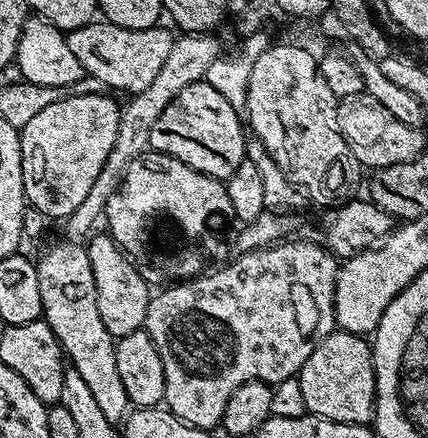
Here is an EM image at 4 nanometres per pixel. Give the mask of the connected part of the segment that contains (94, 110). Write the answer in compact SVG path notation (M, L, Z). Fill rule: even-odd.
M107 93L97 95L73 96L46 105L29 123L20 130L21 173L23 174L23 194L26 202L35 207L48 220L66 220L81 201L89 194L93 181L101 172L117 139L120 121L120 104L115 104Z

